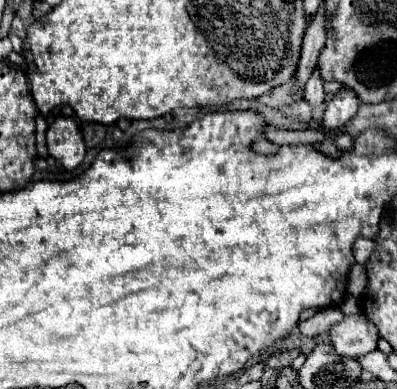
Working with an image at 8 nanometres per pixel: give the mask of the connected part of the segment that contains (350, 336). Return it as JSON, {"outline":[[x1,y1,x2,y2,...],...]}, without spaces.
{"outline":[[354,314,354,316,346,316,340,324,332,326,330,338,334,350,340,356,358,360,378,348,380,334,364,314]]}

